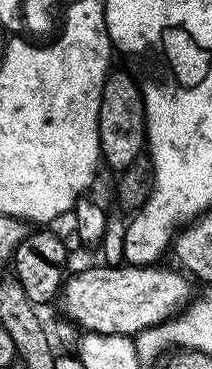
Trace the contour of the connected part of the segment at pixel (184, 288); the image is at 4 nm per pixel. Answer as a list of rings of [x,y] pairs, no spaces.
[[[122,263],[119,269],[114,265],[102,265],[99,269],[71,272],[60,290],[61,316],[75,323],[79,330],[121,337],[134,337],[140,331],[159,325],[161,321],[169,321],[191,300],[192,281],[177,268],[158,268],[157,264]]]

